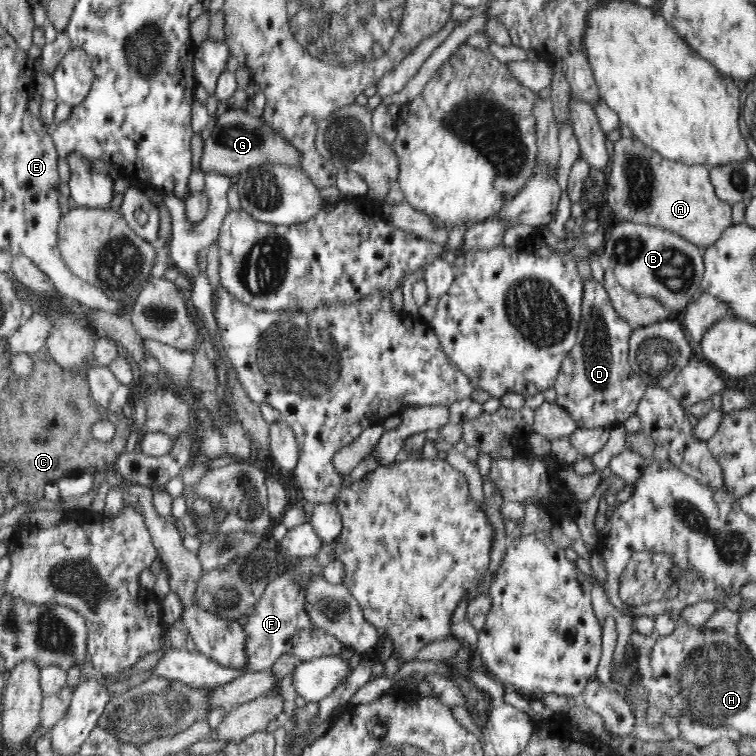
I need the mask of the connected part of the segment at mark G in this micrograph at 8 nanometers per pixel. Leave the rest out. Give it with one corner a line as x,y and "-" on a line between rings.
223,107
217,115
216,125
203,143
199,168
206,175
216,172
231,178
254,165
280,163
300,166
301,164
301,154
279,134
275,134
262,117
250,115
245,107
240,109

